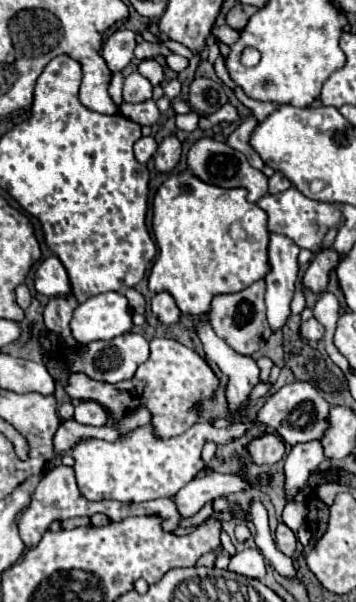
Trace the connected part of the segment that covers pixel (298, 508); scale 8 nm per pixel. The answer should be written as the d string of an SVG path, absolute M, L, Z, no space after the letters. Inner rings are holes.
M290 501L290 503L286 503L282 519L284 519L284 523L292 531L298 531L298 527L306 521L306 505L302 501Z

